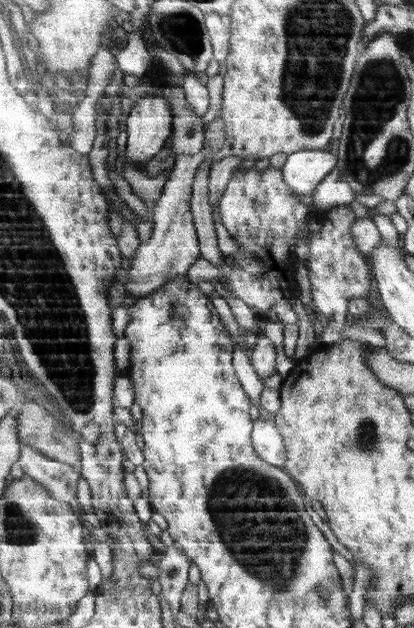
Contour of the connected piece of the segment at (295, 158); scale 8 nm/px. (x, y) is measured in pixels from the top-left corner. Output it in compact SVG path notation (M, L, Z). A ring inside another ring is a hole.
M301 150L288 156L282 169L287 185L301 196L310 196L338 166L338 156L325 150Z

